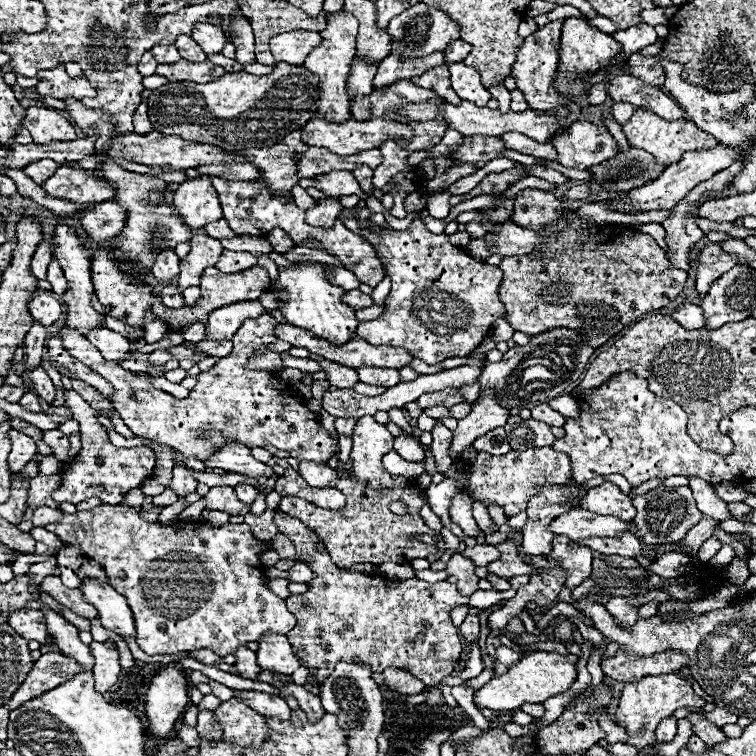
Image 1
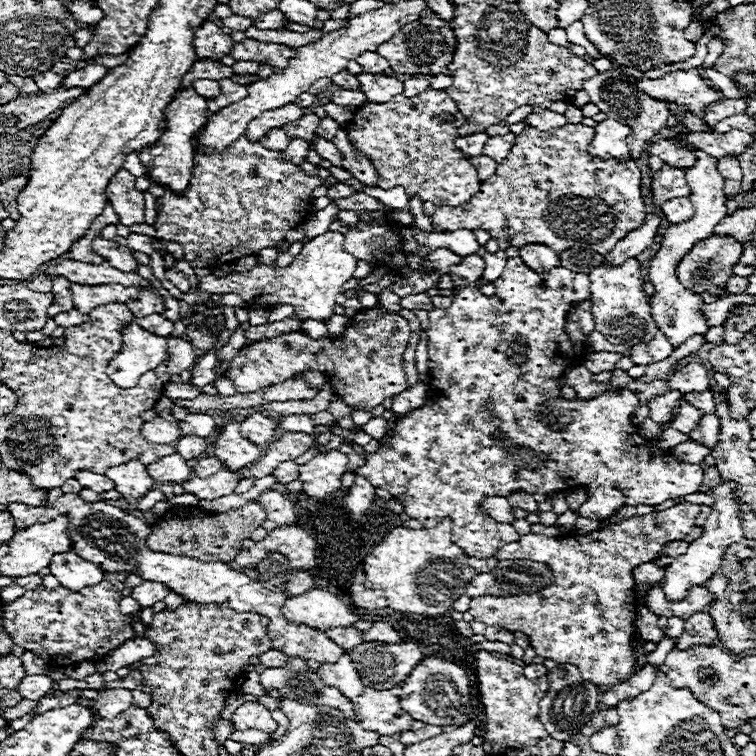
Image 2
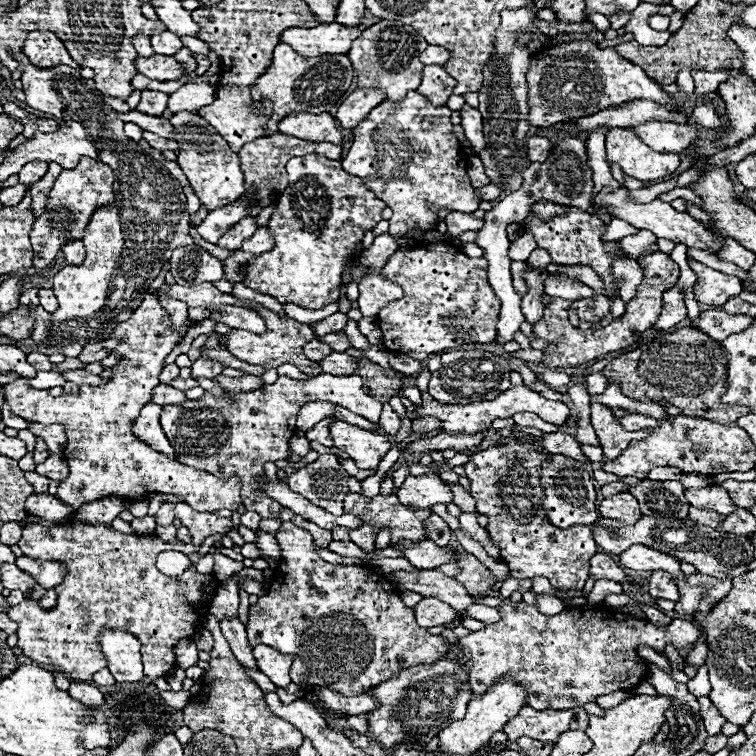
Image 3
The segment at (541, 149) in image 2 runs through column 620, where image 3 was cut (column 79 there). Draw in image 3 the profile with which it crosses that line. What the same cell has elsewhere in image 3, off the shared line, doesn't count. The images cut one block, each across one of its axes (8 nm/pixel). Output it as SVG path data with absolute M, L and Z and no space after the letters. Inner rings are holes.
M82 158L76 168L60 172L60 176L56 178L56 182L50 190L44 214L40 218L36 218L36 222L32 226L30 240L34 246L34 268L50 266L64 242L82 238L82 230L86 230L96 208L112 204L112 200L114 200L112 184L114 184L112 170L106 164L100 164L92 158Z

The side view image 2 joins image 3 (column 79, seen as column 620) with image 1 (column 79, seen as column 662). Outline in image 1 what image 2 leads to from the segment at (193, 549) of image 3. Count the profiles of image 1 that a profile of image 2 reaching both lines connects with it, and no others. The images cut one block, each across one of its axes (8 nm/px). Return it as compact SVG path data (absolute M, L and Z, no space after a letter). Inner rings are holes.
M100 504L92 510L76 510L74 514L64 514L58 522L50 522L46 526L46 530L54 532L56 536L60 536L62 542L66 544L76 544L80 546L82 554L100 562L108 574L108 584L112 588L116 588L122 596L126 596L130 608L132 608L132 614L134 614L134 624L136 624L136 642L138 646L148 654L148 656L154 656L154 654L178 654L178 652L194 652L194 650L202 650L202 648L210 648L214 650L216 654L220 656L228 656L228 654L234 654L234 650L238 650L240 646L248 644L248 642L256 642L264 632L272 630L272 632L280 632L280 634L286 634L288 630L292 630L292 626L296 626L296 618L292 612L288 612L286 608L286 600L278 598L266 584L264 580L264 566L260 564L260 554L270 550L272 546L268 542L262 542L262 540L256 540L250 532L250 526L248 524L224 524L224 526L208 526L208 524L202 524L202 522L184 522L184 524L176 524L176 526L164 526L160 522L144 522L140 520L138 512L134 508L128 508L124 504ZM150 560L168 560L172 562L174 566L150 566Z

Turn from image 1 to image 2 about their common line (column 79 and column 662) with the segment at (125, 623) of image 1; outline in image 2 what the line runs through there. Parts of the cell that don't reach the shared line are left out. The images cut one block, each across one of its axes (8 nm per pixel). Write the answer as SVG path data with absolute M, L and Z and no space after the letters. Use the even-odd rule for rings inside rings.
M724 480L722 484L706 490L706 494L714 496L714 504L710 506L712 508L710 516L706 518L706 522L702 526L702 536L698 540L690 542L686 554L674 558L674 562L666 568L666 584L662 586L666 598L682 600L688 586L694 586L694 584L702 586L702 582L706 582L718 570L724 550L742 540L742 536L744 536L742 526L740 526L742 516L740 516L740 504L738 504L738 500L734 496L734 488L736 488L736 482Z

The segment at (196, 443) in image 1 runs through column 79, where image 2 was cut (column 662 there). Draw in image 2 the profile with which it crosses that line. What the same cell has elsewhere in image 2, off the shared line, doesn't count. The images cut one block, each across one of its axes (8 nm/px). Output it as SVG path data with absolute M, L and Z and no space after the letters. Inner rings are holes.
M658 330L650 342L640 342L630 348L630 360L634 364L650 364L650 362L660 362L672 354L670 340Z

